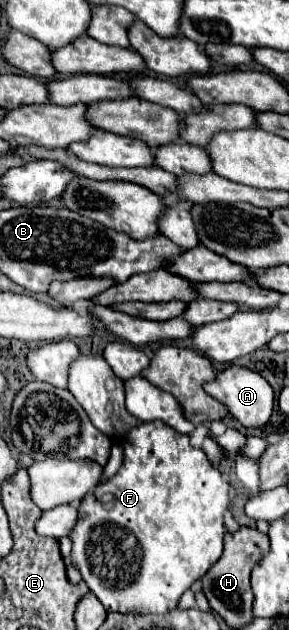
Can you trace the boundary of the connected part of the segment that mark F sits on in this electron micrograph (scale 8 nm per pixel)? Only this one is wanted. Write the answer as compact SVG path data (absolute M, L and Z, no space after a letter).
M159 420L143 422L137 428L133 428L133 432L129 432L125 442L121 444L121 448L123 448L123 464L117 470L117 474L113 478L109 478L107 482L99 484L93 492L89 492L89 496L81 498L81 504L77 508L77 512L79 512L77 526L73 528L73 532L69 536L71 542L73 542L73 548L71 548L71 554L65 558L65 564L67 566L73 564L81 572L89 592L93 592L107 610L113 610L113 612L155 612L155 614L165 614L165 612L177 608L177 602L179 602L181 594L185 590L189 590L191 584L195 580L199 580L221 558L223 536L225 536L223 512L229 508L229 498L227 498L229 482L209 462L209 458L205 456L205 452L201 448L191 446L189 436L179 434L177 430L173 430L171 426L167 426L165 422L159 422Z

